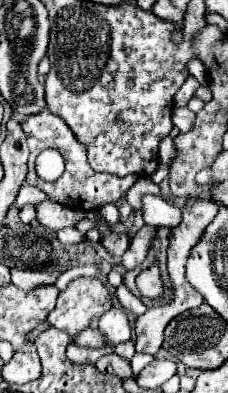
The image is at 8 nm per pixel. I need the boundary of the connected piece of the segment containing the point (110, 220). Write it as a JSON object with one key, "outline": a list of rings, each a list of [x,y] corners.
{"outline":[[[107,203],[99,209],[103,219],[108,224],[117,224],[120,222],[120,215],[117,207],[112,203]]]}

